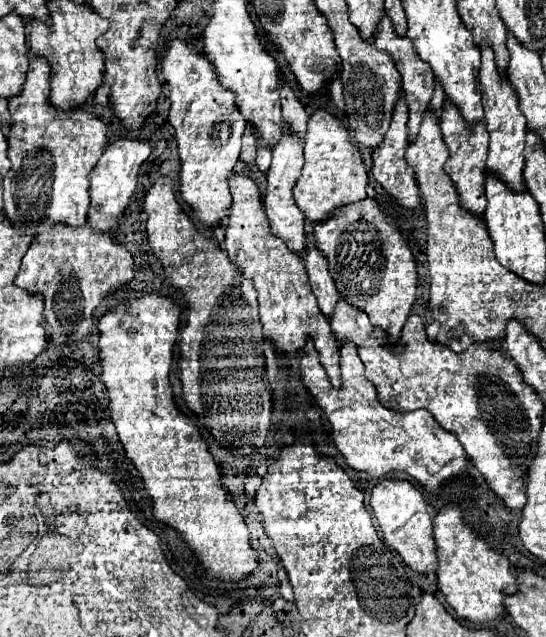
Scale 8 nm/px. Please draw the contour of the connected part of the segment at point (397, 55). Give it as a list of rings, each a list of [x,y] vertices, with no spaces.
[[[388,17],[382,19],[380,27],[378,27],[378,33],[374,37],[374,45],[378,51],[384,51],[390,55],[390,59],[394,61],[398,73],[402,75],[402,89],[404,89],[404,97],[406,97],[406,103],[408,103],[408,109],[410,109],[410,121],[408,121],[408,135],[412,137],[410,141],[416,141],[416,135],[418,135],[418,129],[420,129],[420,123],[422,123],[422,115],[426,111],[430,111],[430,99],[432,99],[432,93],[434,93],[434,75],[432,75],[432,69],[428,63],[420,61],[420,57],[416,57],[414,53],[414,45],[408,37],[398,37],[394,33],[394,27],[390,23]]]

